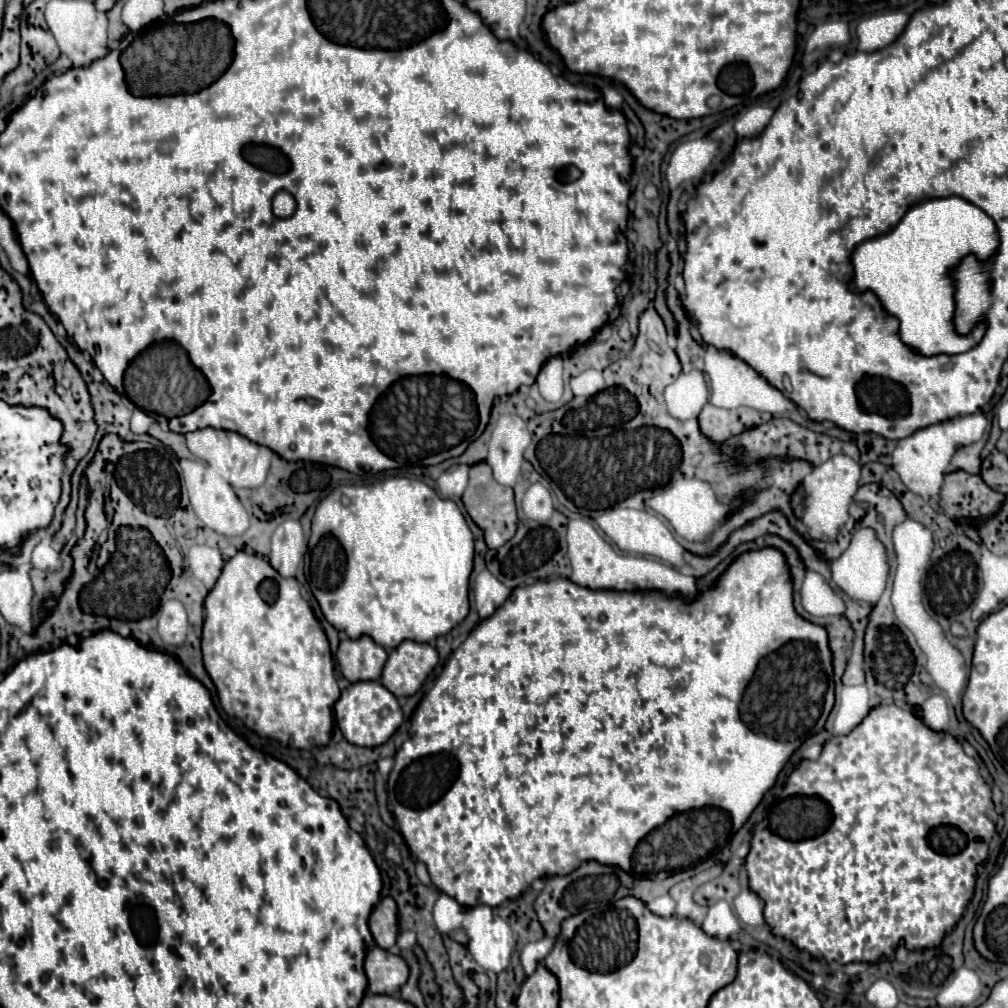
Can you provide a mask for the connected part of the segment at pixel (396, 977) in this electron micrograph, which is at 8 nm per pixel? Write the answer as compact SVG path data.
M374 946L364 962L368 976L368 990L372 994L398 994L406 984L410 968L402 956Z

